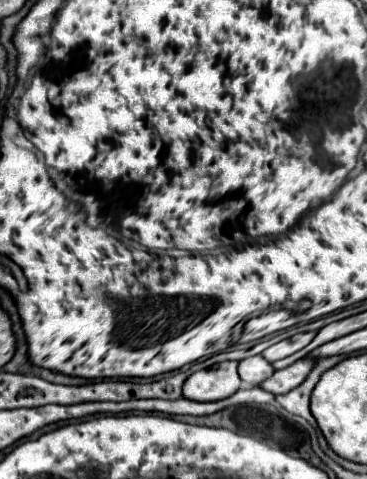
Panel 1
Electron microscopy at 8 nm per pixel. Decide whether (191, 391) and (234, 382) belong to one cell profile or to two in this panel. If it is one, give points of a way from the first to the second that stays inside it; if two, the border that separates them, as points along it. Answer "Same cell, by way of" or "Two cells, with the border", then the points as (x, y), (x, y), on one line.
Same cell, by way of (202, 395)

